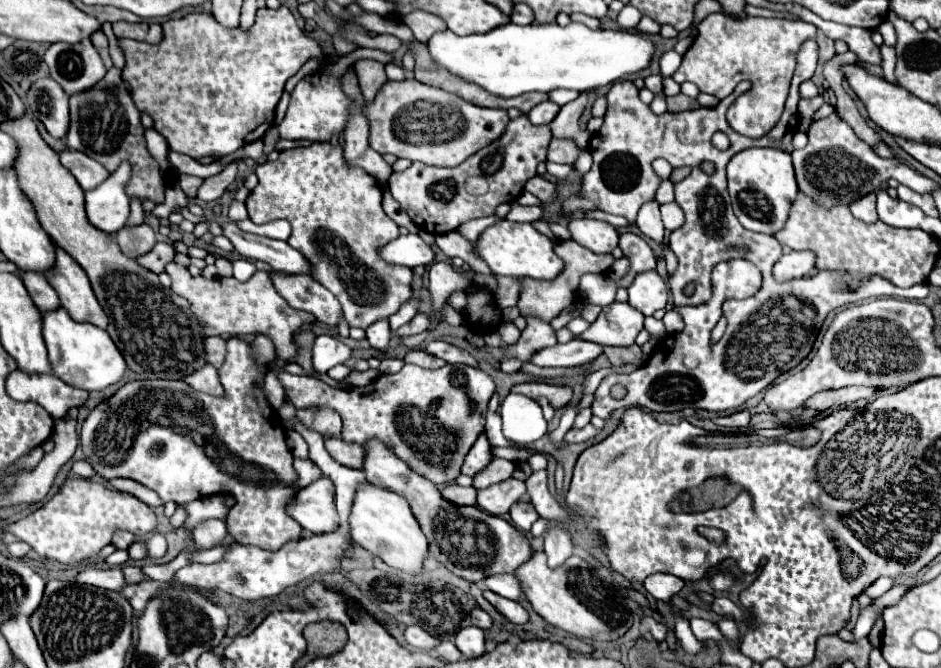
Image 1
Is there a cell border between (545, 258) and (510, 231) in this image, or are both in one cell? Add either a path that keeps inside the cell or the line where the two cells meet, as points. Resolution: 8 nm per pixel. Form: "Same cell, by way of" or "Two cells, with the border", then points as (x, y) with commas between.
Same cell, by way of (528, 248)

